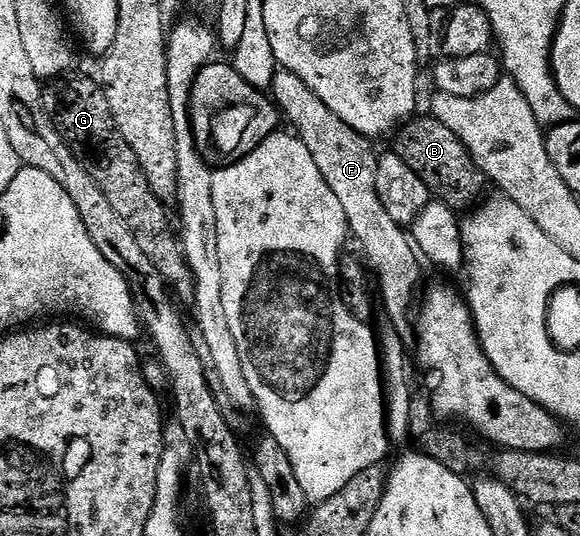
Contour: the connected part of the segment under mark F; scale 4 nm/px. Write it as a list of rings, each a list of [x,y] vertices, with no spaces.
[[[276,71],[269,89],[276,108],[292,124],[294,135],[313,154],[313,162],[317,162],[317,170],[321,170],[321,178],[329,182],[329,190],[337,194],[337,202],[341,202],[341,210],[345,210],[347,227],[353,240],[363,247],[361,253],[381,297],[381,308],[385,311],[385,319],[394,326],[399,335],[407,338],[413,332],[413,313],[417,308],[417,297],[420,295],[419,283],[423,280],[423,272],[419,269],[420,257],[417,255],[412,238],[389,214],[381,200],[377,198],[377,162],[379,156],[370,139],[363,136],[349,122],[341,122],[297,74]]]

